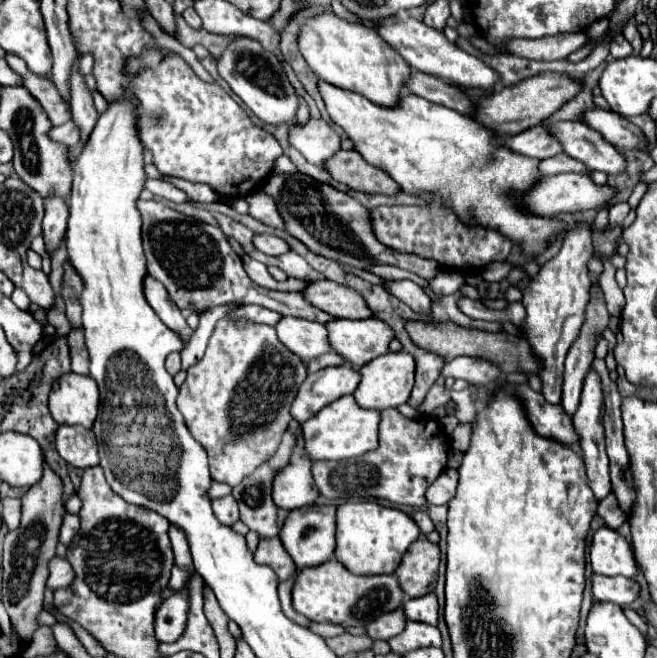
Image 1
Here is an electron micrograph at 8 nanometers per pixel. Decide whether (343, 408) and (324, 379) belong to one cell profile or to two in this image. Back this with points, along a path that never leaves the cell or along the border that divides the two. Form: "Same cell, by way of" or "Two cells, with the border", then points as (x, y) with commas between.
Two cells, with the border (301, 424), (314, 417), (326, 405), (341, 399), (344, 395), (352, 394)

